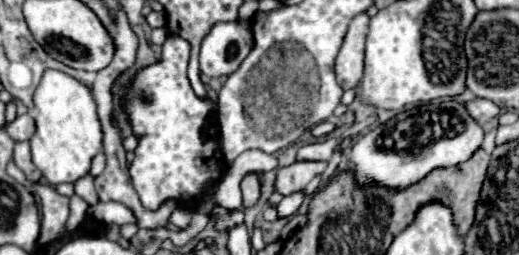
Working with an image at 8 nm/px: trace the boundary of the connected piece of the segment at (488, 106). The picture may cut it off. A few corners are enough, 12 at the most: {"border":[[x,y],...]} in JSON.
{"border":[[486,98],[466,102],[470,116],[486,124],[500,114],[494,102]]}

